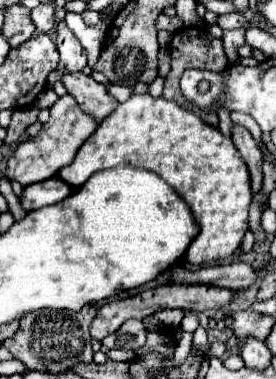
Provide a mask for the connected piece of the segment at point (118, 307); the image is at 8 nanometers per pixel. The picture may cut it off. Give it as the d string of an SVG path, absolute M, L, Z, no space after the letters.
M162 285L162 287L154 287L154 289L144 289L142 293L138 293L134 297L102 305L98 309L96 319L92 321L90 335L92 335L92 339L102 341L106 335L114 333L128 319L144 319L146 315L152 315L156 311L164 311L164 309L174 309L174 307L180 307L186 311L198 311L198 313L208 311L208 309L220 309L220 307L228 305L232 297L234 297L234 291L210 287L210 285Z

